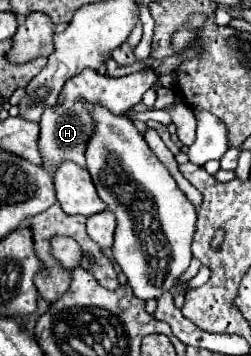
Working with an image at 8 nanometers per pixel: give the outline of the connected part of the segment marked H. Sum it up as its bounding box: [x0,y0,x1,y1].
[38,69,158,175]

